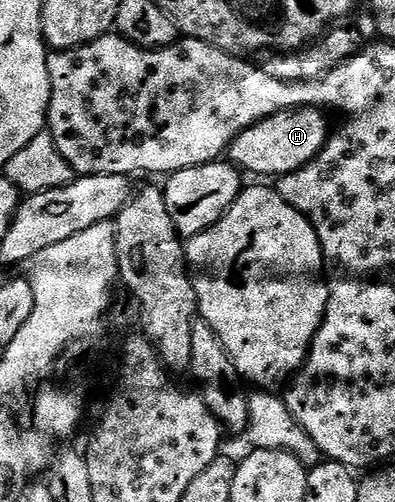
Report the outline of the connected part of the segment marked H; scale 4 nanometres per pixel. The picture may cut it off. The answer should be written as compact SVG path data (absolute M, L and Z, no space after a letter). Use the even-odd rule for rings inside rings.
M311 106L302 108L287 108L285 112L276 112L267 116L254 126L242 130L232 140L230 149L231 163L240 169L241 173L253 172L256 176L272 176L279 178L305 168L328 142L330 127L323 111Z

